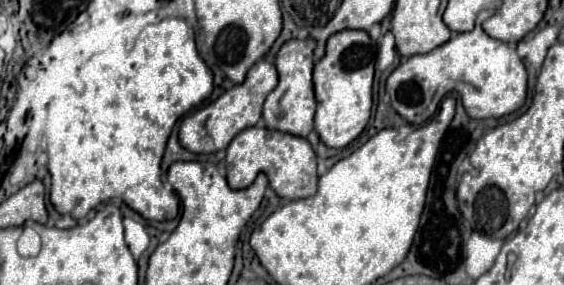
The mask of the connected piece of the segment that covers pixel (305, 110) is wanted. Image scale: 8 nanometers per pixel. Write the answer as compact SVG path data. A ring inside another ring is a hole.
M291 39L283 43L283 47L279 49L275 59L279 85L269 93L263 105L263 121L267 129L291 133L297 137L307 137L313 131L313 115L315 115L315 95L313 95L313 83L311 83L313 49L315 49L313 39L305 39L305 41Z

